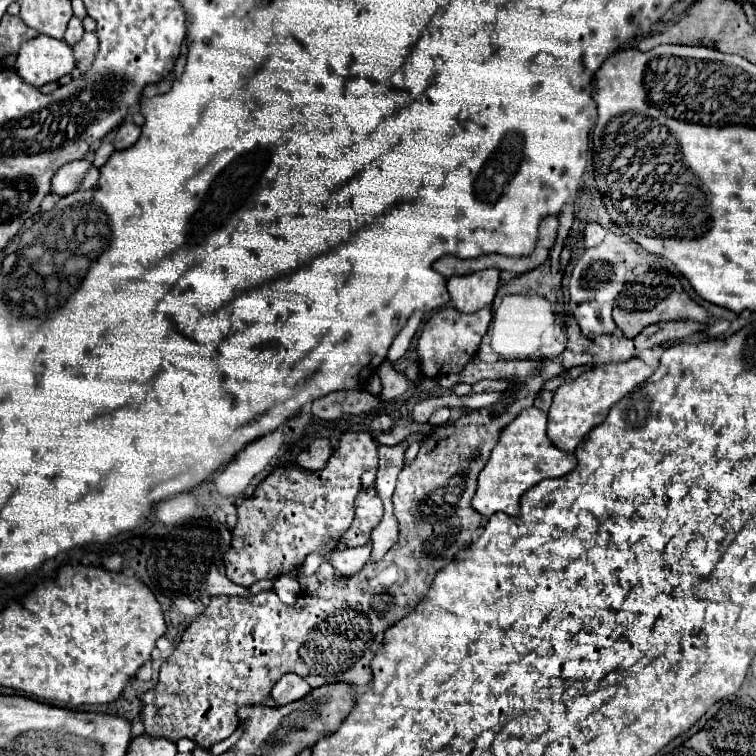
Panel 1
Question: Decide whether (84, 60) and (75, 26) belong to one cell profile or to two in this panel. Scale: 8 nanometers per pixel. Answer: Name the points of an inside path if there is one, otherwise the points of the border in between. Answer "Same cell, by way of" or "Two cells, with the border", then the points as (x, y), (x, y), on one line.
Two cells, with the border (72, 47), (74, 44), (76, 44), (76, 42), (79, 42), (82, 39), (82, 36), (84, 36), (85, 33)

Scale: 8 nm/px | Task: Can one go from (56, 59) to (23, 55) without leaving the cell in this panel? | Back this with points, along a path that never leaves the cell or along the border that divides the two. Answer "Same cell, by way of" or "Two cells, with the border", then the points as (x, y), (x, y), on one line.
Same cell, by way of (38, 62)

